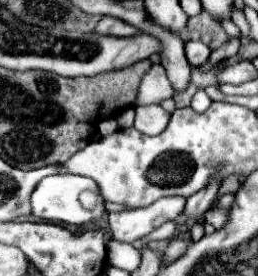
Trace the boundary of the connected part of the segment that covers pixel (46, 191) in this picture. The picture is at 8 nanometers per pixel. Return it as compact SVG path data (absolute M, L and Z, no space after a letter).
M53 175L39 181L35 191L31 193L31 215L45 221L59 221L67 225L83 225L87 221L95 221L103 215L103 197L93 179L81 175Z

